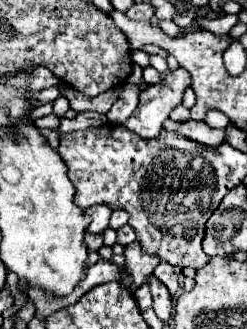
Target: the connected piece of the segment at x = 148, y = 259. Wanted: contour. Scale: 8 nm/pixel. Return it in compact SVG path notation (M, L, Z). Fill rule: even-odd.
M135 240L135 242L131 242L129 246L125 246L125 258L127 258L127 262L125 262L125 268L131 272L131 280L133 280L133 286L129 284L129 282L125 282L125 280L119 280L121 282L121 286L125 286L125 288L129 288L131 292L135 292L135 288L139 288L141 284L143 284L143 278L147 276L147 274L151 274L153 272L153 268L159 264L159 258L155 258L155 254L143 254L143 250L141 250L141 246L139 246L139 242Z

